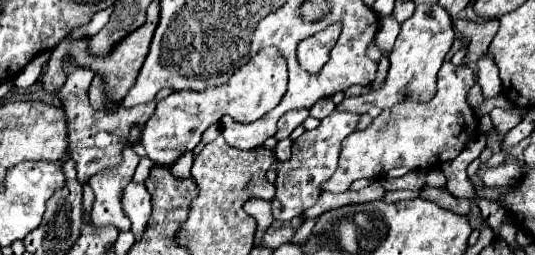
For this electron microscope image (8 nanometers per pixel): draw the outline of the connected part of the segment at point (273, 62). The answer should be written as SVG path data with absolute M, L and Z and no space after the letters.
M265 48L249 64L237 70L227 84L219 88L207 88L203 92L171 92L165 100L157 102L153 118L141 130L141 144L155 164L173 164L183 152L193 150L199 144L201 134L223 114L229 114L237 122L253 122L267 114L271 108L275 108L285 90L285 58L281 58L277 48Z

